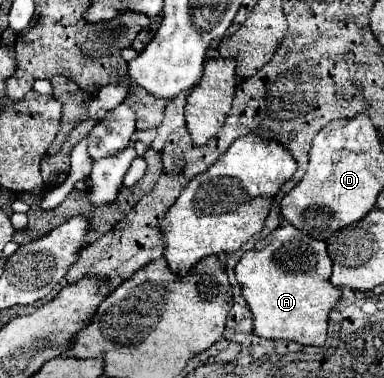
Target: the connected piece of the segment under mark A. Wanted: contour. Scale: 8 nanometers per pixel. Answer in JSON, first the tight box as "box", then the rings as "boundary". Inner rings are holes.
{"box":[234,225,342,345],"boundary":[[[284,225],[246,251],[234,271],[252,311],[256,335],[300,345],[324,345],[328,313],[342,293],[340,287],[330,285],[332,261],[324,241],[306,237],[292,225]]]}

